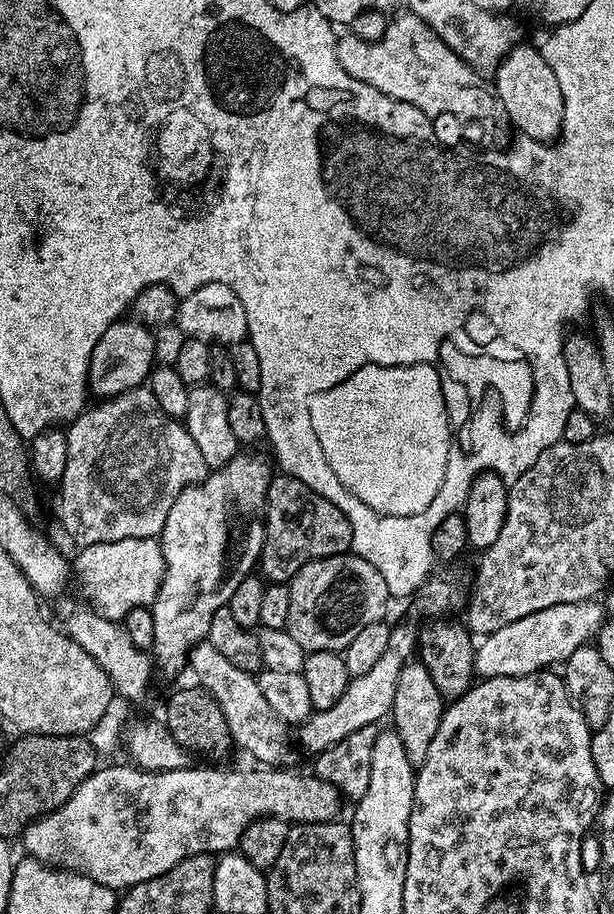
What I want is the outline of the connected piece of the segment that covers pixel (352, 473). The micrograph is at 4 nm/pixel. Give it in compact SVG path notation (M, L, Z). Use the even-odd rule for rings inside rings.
M367 364L356 368L338 386L312 395L308 409L312 429L318 434L318 446L322 446L326 462L330 462L330 470L370 510L387 516L413 516L422 514L434 502L448 458L454 452L454 429L448 422L440 375L432 364Z

